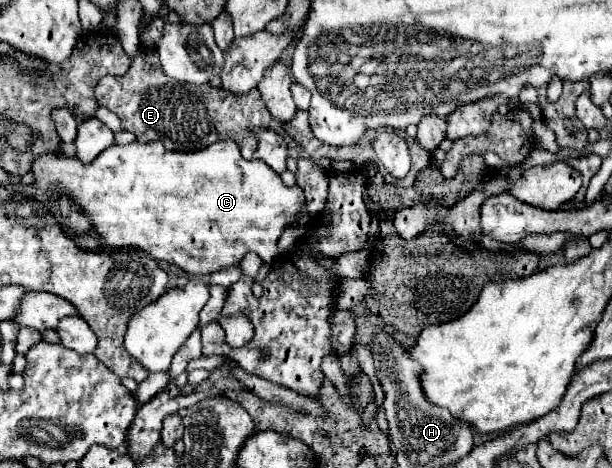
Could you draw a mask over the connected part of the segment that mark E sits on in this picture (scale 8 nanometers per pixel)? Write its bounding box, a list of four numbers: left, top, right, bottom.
[95,48,271,160]

